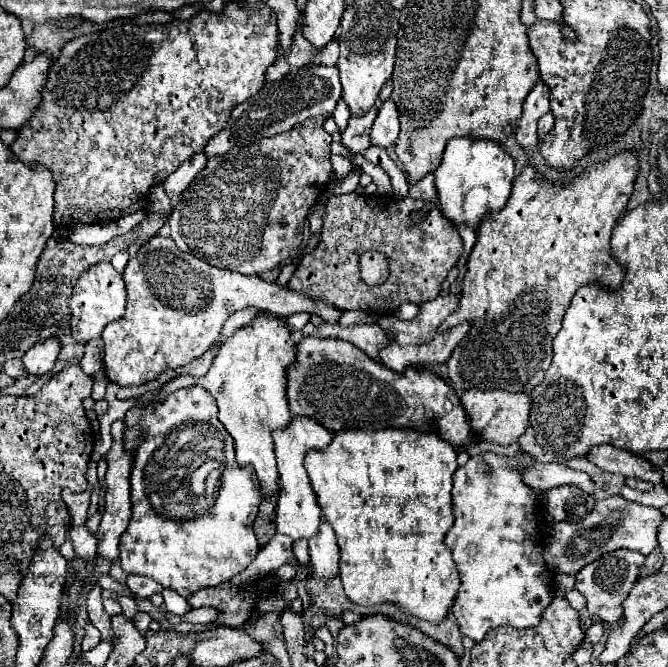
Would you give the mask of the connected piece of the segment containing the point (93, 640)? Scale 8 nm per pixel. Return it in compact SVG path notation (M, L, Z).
M88 623L88 625L86 625L86 635L84 635L84 639L82 639L82 651L94 649L98 643L100 643L100 631L98 631L92 623Z

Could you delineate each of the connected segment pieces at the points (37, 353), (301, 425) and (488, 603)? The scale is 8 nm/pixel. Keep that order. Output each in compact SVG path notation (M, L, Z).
M46 339L44 343L36 343L32 349L28 349L22 357L24 369L28 375L44 375L54 367L54 361L60 351L58 339Z
M292 419L290 427L284 431L274 431L274 447L276 447L276 461L280 471L280 493L278 493L278 505L276 505L276 533L288 535L294 541L298 539L312 539L318 535L320 529L320 507L316 503L316 495L310 487L310 479L304 469L304 459L312 449L326 449L326 445L332 443L332 435L314 423L312 419Z
M526 451L512 457L480 453L470 457L468 463L458 467L454 473L452 503L456 521L446 533L444 543L452 549L462 585L452 607L452 615L456 617L460 631L474 641L482 641L488 629L502 625L510 625L514 629L536 627L542 621L546 607L554 599L554 573L544 561L544 537L548 535L548 523L540 519L540 501L544 497L544 491L534 491L524 483L524 471L534 461L536 459Z

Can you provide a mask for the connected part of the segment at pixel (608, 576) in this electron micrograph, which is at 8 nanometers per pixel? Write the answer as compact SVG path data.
M618 549L614 553L606 553L594 563L586 565L576 575L576 589L586 597L586 607L592 615L600 617L606 623L616 623L622 617L622 601L628 597L632 585L636 583L640 569L644 567L646 557L638 551Z

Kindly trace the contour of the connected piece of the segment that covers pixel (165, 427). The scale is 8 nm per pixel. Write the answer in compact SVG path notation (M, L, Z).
M192 385L192 387L184 387L184 389L176 389L174 393L170 393L164 401L146 405L146 407L132 407L126 417L126 431L124 431L124 449L134 457L134 465L132 465L132 475L130 475L130 495L132 495L132 517L128 523L128 529L122 533L120 537L120 563L122 569L126 573L134 573L134 575L146 575L154 581L158 581L162 587L166 589L174 589L178 595L190 599L196 591L204 589L204 587L216 587L222 585L226 581L230 581L234 575L238 575L240 571L244 571L256 557L258 553L258 543L252 531L252 523L258 515L258 507L262 503L260 497L260 485L258 479L254 475L252 467L244 467L240 469L236 459L234 459L234 441L228 435L228 431L224 429L224 425L218 421L218 405L214 401L214 397L200 385Z

